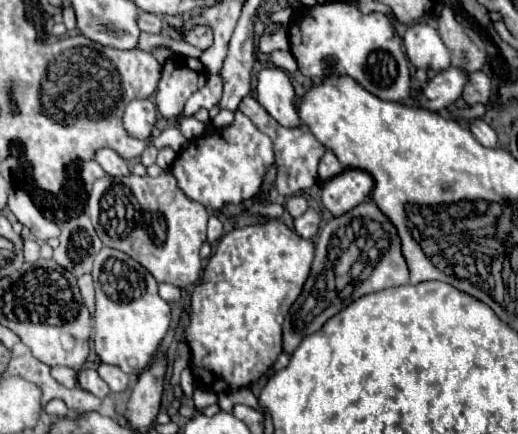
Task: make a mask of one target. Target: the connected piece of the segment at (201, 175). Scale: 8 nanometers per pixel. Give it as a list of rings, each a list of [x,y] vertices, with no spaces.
[[[236,110],[236,120],[228,128],[216,128],[202,138],[190,140],[190,144],[178,154],[170,166],[178,180],[178,186],[190,200],[204,204],[206,208],[220,210],[224,204],[238,204],[258,194],[264,172],[274,164],[272,140],[262,134],[250,118]]]

